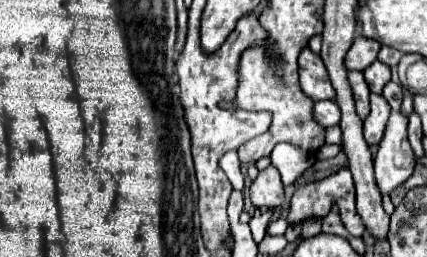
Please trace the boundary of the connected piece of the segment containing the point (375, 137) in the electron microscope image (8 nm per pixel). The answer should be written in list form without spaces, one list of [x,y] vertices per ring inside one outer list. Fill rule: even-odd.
[[[370,94],[370,114],[364,120],[364,138],[368,144],[380,144],[390,118],[390,106],[382,94]]]

